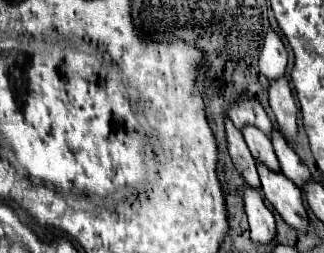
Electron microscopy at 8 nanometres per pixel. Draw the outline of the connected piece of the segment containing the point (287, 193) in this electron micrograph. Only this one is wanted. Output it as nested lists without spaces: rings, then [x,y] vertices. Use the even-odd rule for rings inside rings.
[[[257,162],[257,172],[261,180],[261,192],[279,212],[279,216],[295,230],[307,228],[307,214],[303,208],[303,194],[283,172],[269,170],[265,164]]]

